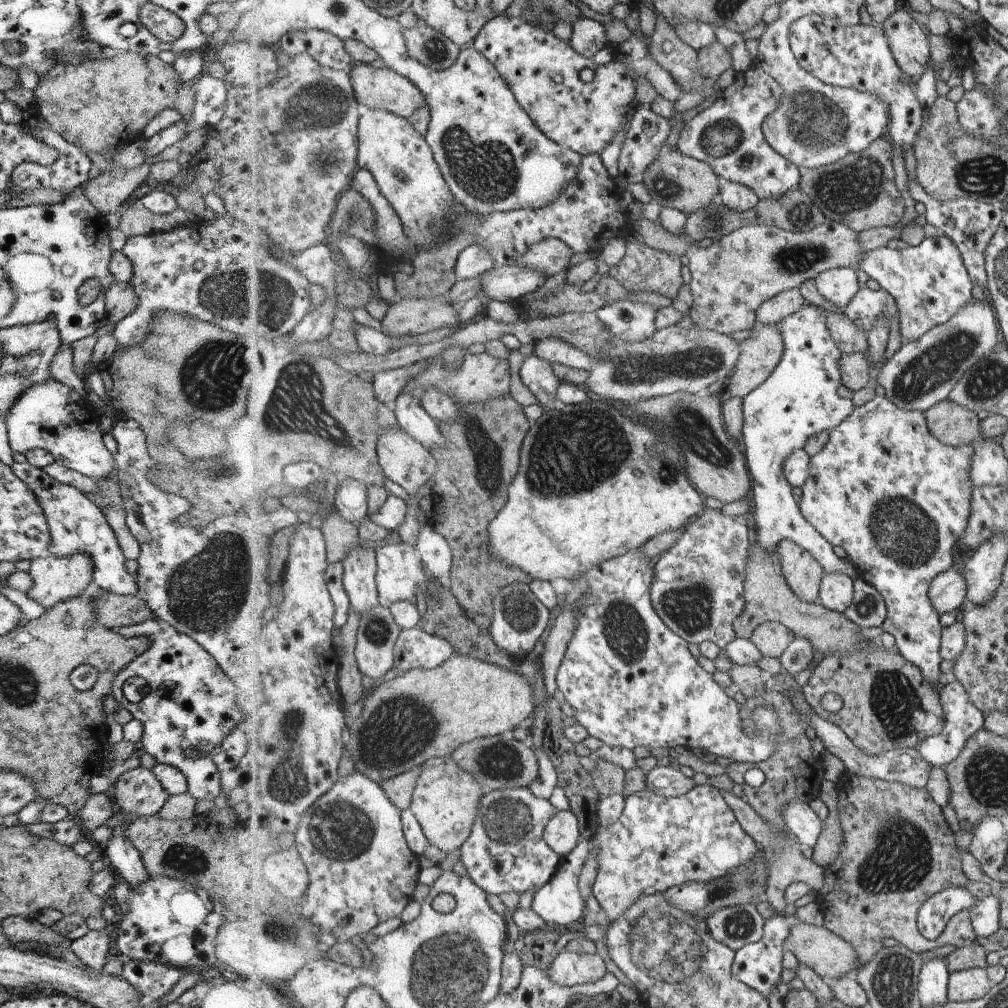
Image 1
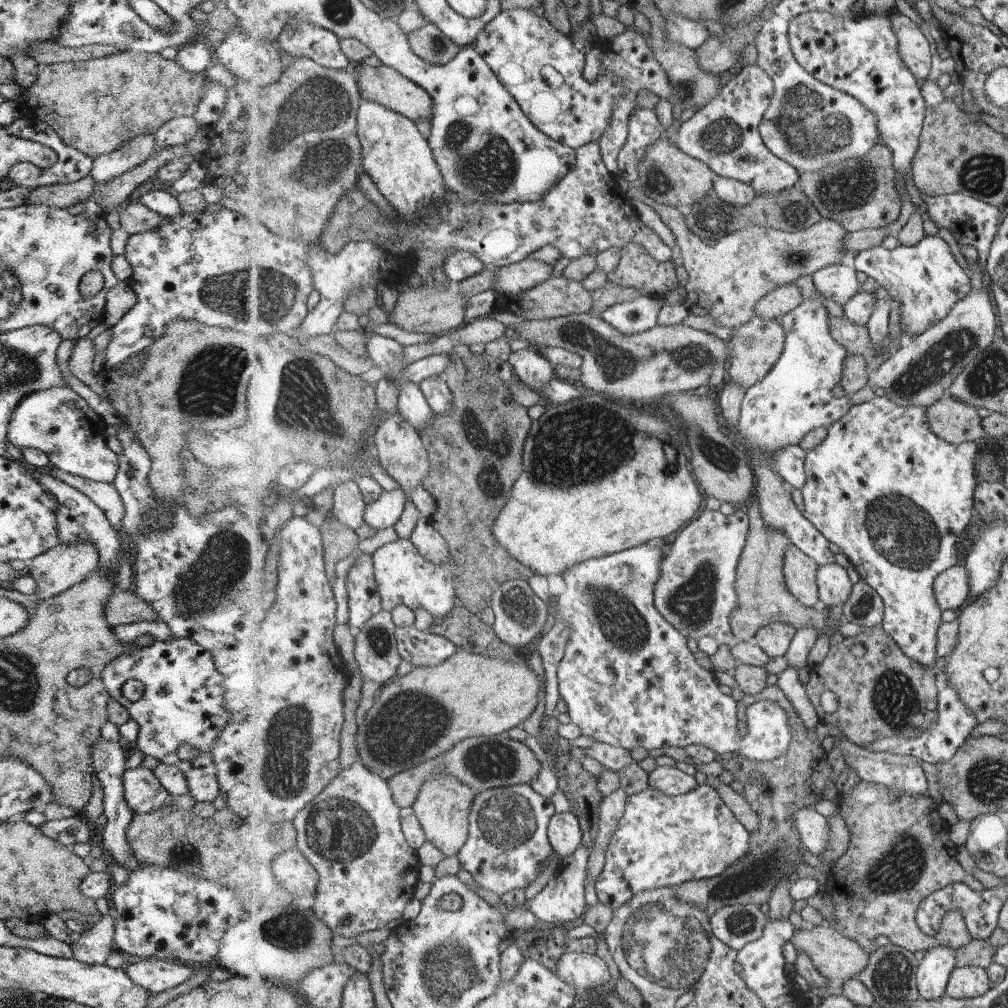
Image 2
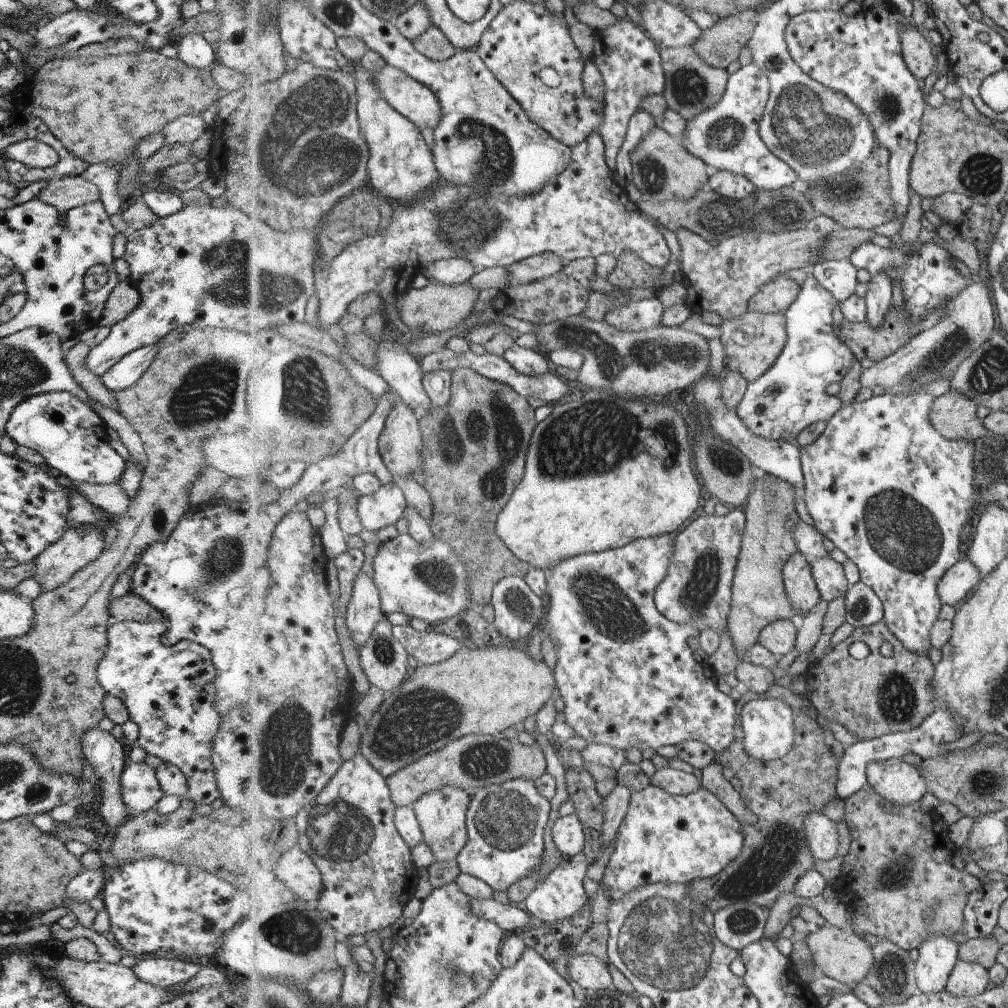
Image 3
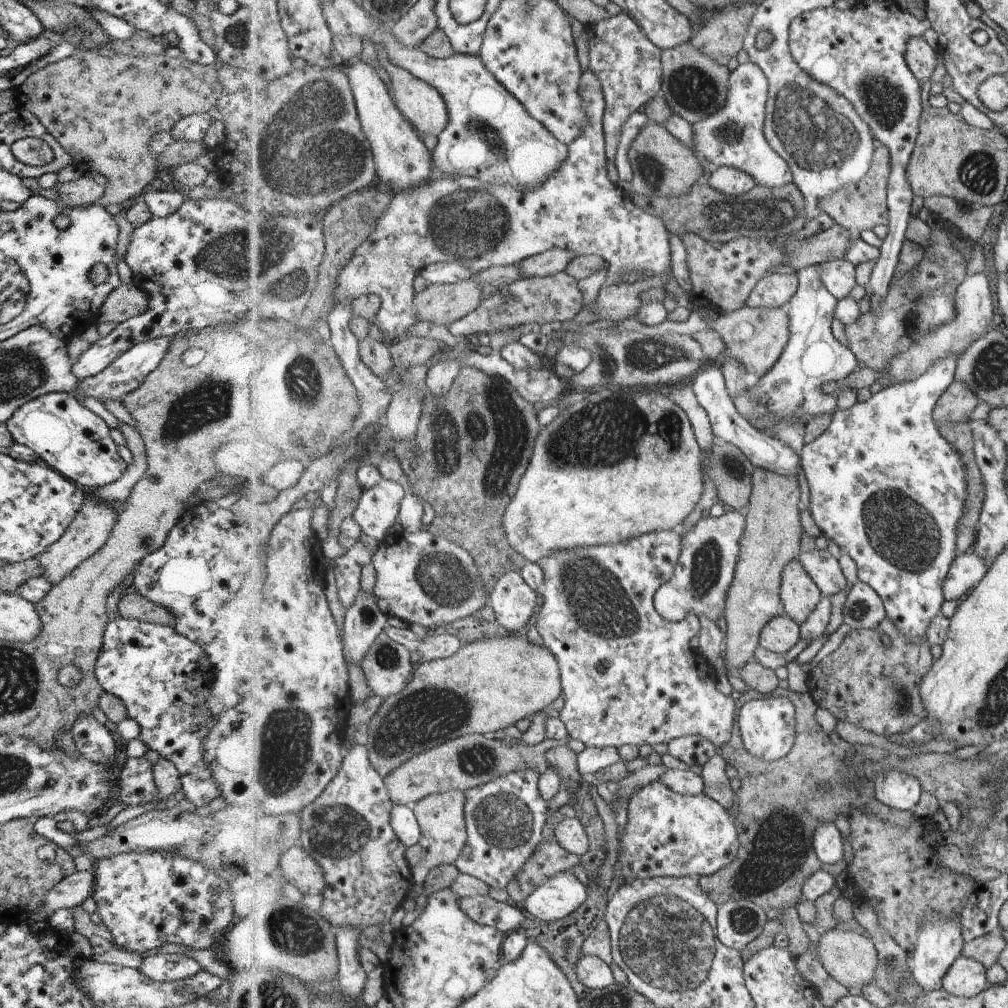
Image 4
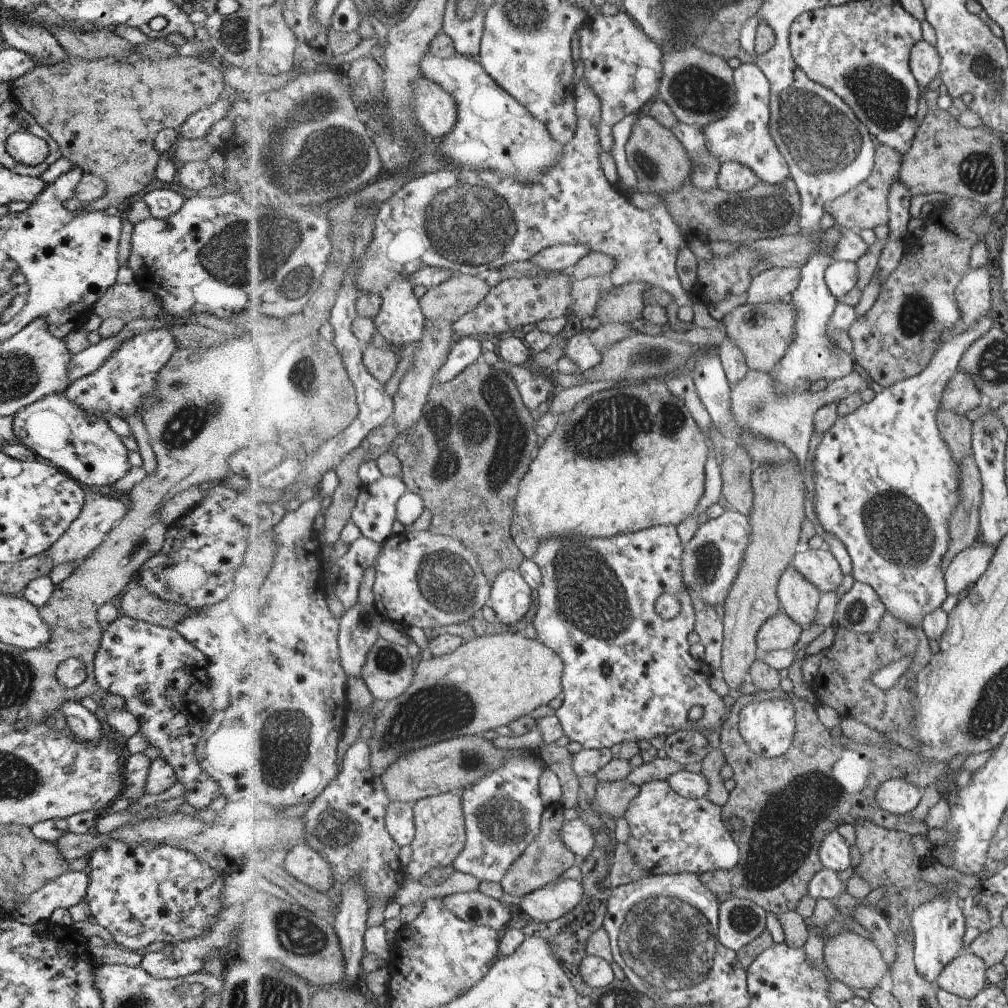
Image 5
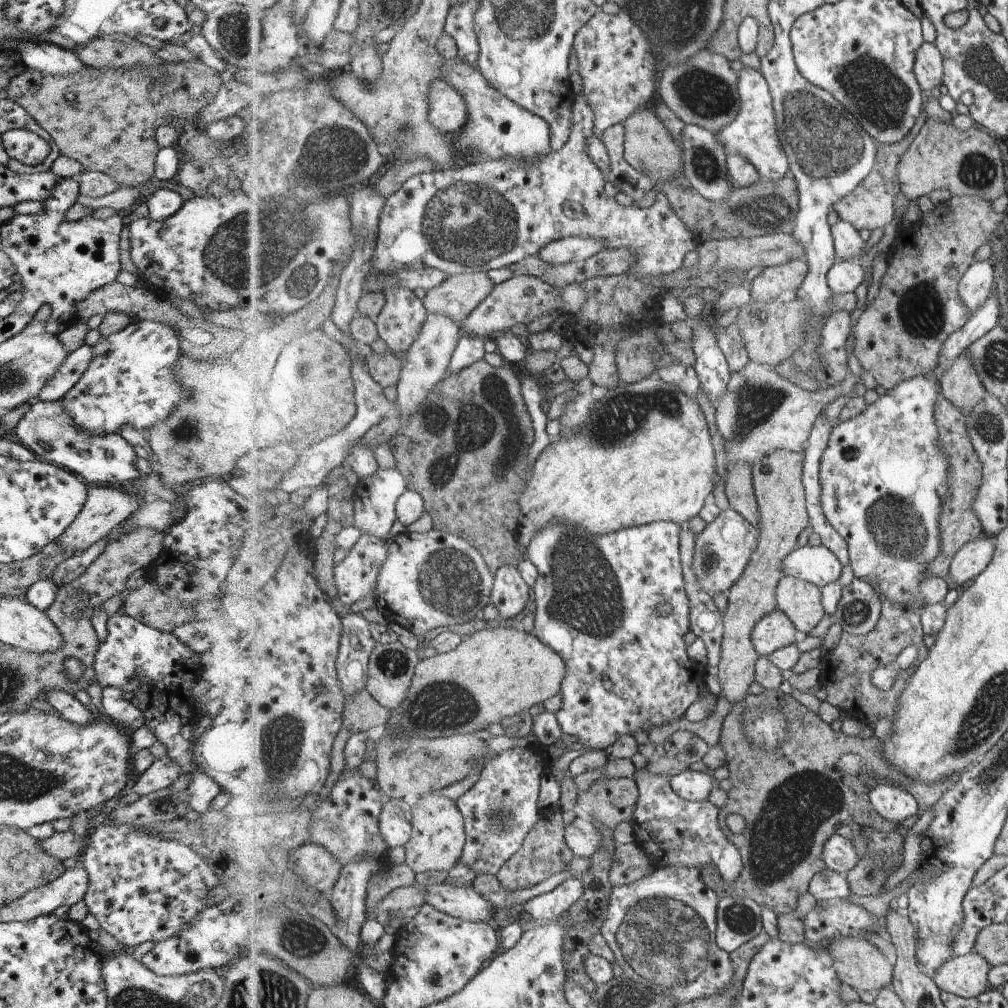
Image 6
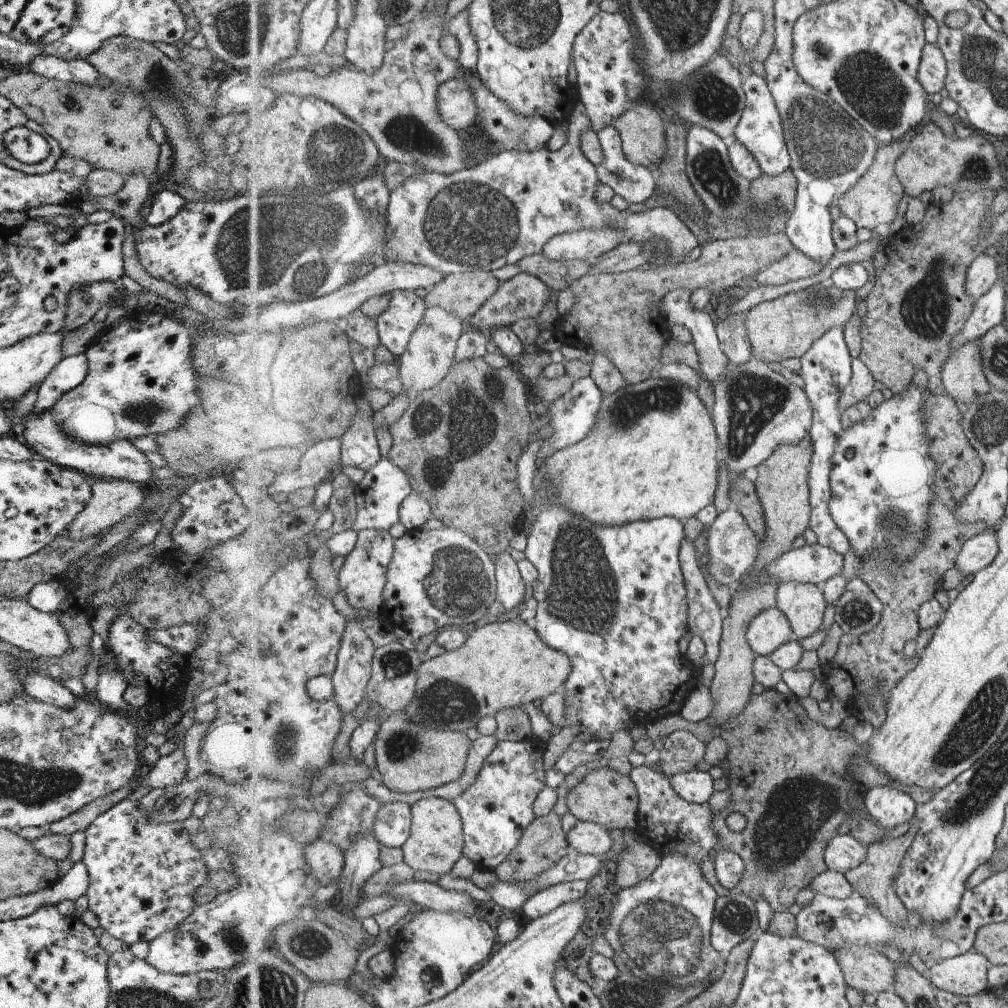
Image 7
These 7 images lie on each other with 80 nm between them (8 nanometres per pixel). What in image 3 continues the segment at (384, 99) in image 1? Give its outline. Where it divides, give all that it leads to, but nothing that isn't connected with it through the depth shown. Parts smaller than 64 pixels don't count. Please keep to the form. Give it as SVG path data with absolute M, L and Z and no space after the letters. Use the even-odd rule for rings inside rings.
M387 64L373 76L385 100L419 129L439 126L443 116L440 98L428 85Z

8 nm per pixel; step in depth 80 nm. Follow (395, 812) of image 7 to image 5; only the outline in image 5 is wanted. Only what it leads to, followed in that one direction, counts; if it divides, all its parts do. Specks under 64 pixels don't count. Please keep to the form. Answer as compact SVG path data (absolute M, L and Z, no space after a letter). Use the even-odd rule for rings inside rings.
M393 801L389 804L385 822L389 834L400 848L410 846L413 840L416 840L417 828L413 804Z

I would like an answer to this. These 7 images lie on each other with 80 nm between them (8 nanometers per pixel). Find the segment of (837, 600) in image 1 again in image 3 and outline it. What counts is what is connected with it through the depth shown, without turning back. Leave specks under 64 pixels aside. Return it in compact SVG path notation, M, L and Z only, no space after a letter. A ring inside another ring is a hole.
M829 555L810 562L812 574L820 589L822 601L831 603L841 596L846 596L851 586L845 574L843 564L835 562Z

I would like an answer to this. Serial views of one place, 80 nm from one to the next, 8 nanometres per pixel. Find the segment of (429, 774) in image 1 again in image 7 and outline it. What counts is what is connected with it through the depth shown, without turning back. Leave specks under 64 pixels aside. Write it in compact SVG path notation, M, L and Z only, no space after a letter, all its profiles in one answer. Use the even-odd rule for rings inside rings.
M437 796L422 798L412 805L412 815L412 834L402 846L404 863L413 871L425 870L440 876L451 872L466 845L464 820L454 801Z

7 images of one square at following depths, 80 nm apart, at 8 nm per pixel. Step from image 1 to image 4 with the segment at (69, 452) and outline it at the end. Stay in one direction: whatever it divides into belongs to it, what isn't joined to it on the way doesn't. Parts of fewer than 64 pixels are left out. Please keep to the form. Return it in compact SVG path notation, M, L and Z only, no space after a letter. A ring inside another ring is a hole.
M65 392L39 396L23 406L19 406L5 422L5 428L11 435L13 442L29 448L39 457L40 462L49 466L61 477L83 486L86 492L114 482L126 470L127 464L119 456L117 444L111 440L110 429L105 425L105 422Z

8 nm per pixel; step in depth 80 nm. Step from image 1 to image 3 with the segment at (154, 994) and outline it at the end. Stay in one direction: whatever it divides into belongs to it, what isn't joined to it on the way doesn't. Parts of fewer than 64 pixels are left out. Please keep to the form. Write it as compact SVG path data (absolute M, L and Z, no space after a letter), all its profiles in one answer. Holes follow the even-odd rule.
M161 955L151 958L143 956L137 964L131 968L138 980L147 982L152 986L169 988L174 984L185 983L200 970L198 964L192 964L187 959Z

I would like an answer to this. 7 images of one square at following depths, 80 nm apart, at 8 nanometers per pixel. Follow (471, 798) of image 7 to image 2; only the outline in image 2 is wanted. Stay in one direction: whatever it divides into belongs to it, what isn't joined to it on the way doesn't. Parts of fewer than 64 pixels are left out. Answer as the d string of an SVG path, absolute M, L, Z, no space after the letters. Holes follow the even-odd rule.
M530 784L498 787L480 793L469 818L467 843L457 857L462 869L479 887L500 897L514 889L527 889L541 876L543 864L553 860L548 827L555 816L553 802L535 792Z

